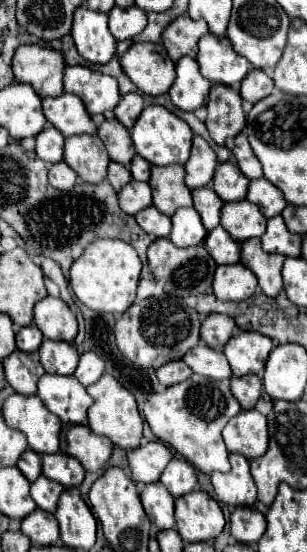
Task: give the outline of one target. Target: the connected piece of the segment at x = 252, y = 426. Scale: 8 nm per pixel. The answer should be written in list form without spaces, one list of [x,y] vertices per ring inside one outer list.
[[[257,409],[241,411],[223,429],[223,439],[229,453],[241,453],[247,459],[257,459],[267,449],[267,419]]]

